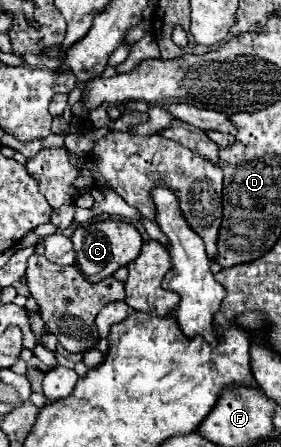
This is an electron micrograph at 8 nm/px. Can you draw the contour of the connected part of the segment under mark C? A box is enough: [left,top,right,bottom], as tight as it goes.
[70,218,142,284]

